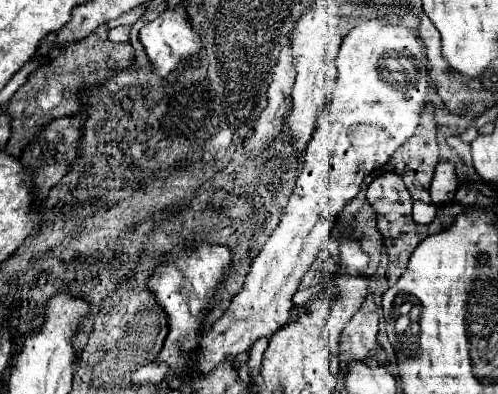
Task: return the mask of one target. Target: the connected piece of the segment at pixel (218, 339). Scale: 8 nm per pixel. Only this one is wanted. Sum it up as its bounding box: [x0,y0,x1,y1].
[192,19,432,375]

